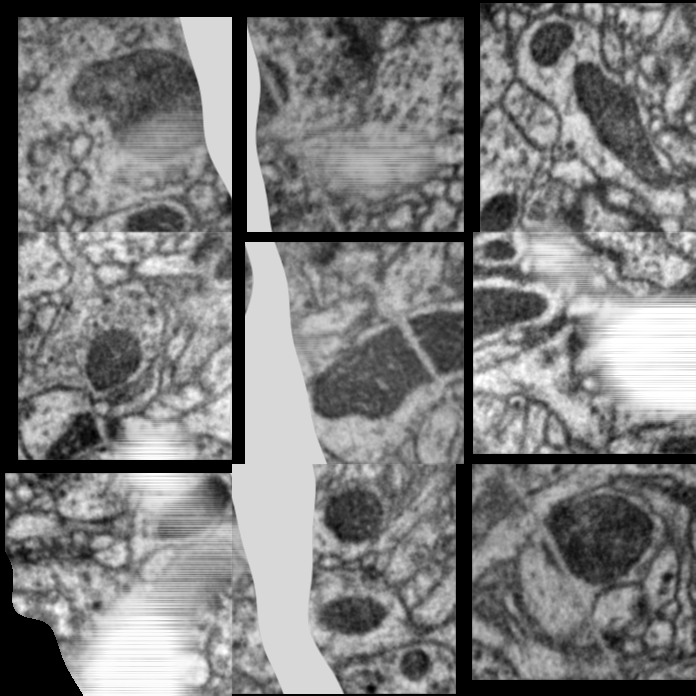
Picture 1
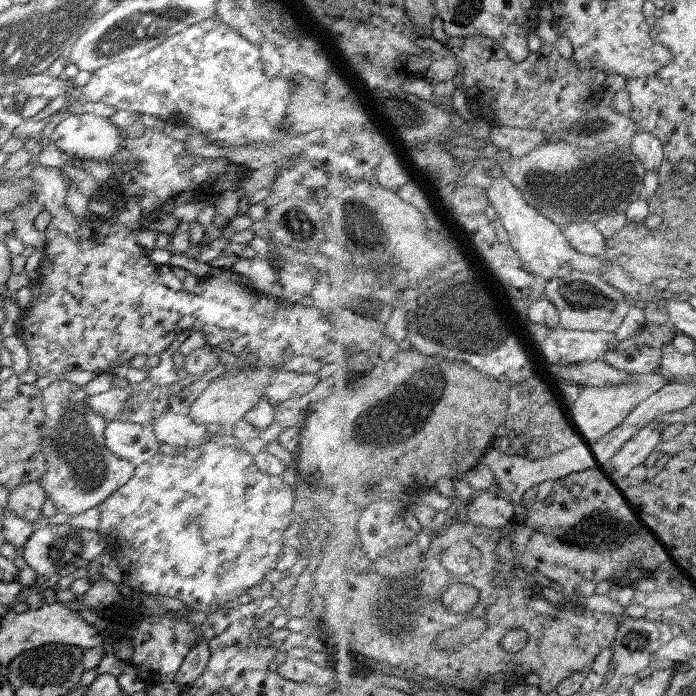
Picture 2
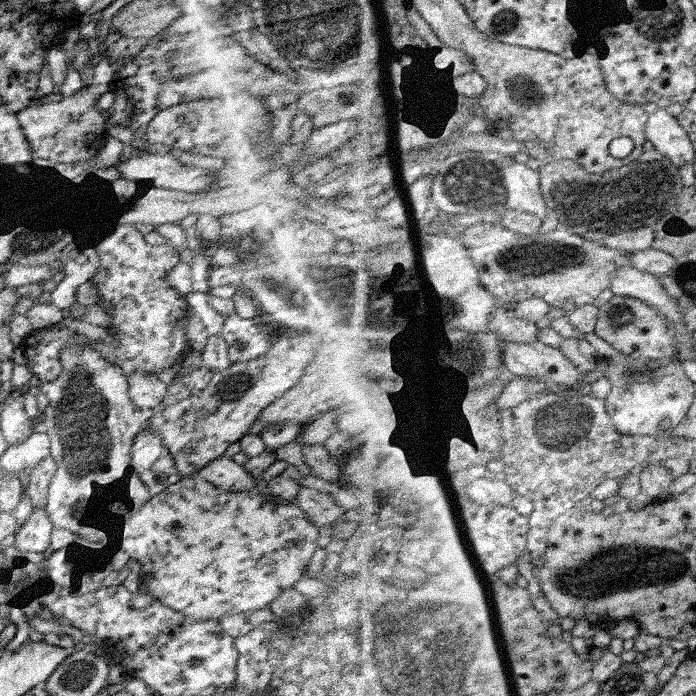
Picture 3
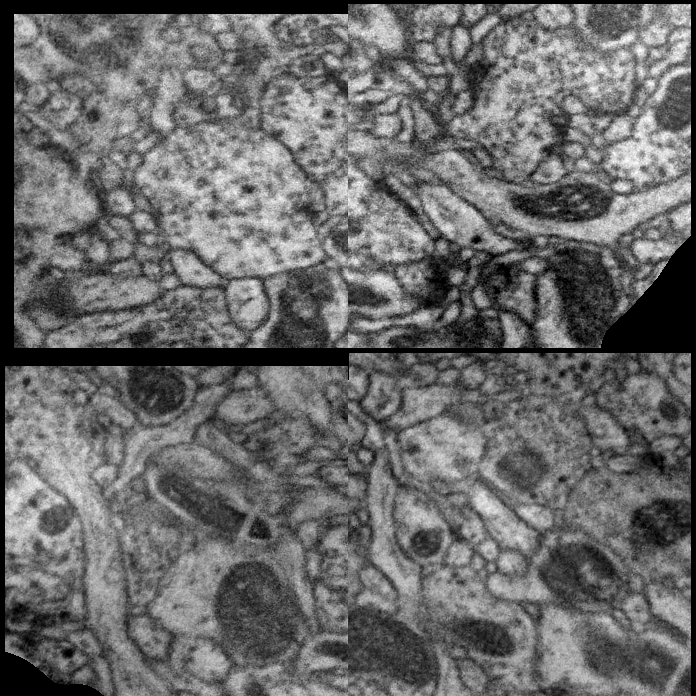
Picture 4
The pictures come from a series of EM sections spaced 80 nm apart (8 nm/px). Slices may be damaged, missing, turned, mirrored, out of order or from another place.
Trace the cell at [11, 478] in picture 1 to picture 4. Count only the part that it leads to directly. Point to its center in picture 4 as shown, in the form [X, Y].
[416, 404]

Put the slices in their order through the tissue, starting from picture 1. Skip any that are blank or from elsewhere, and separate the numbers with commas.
1, 3, 4, 2

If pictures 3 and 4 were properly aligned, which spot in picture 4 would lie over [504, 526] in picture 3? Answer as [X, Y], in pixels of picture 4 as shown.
[615, 404]

